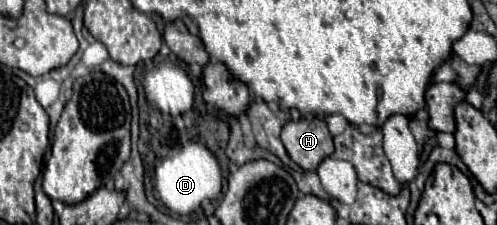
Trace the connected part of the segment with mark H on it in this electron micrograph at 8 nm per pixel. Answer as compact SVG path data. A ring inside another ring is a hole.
M303 117L299 121L285 123L281 141L289 157L305 171L313 171L325 157L333 153L333 137L325 119Z

